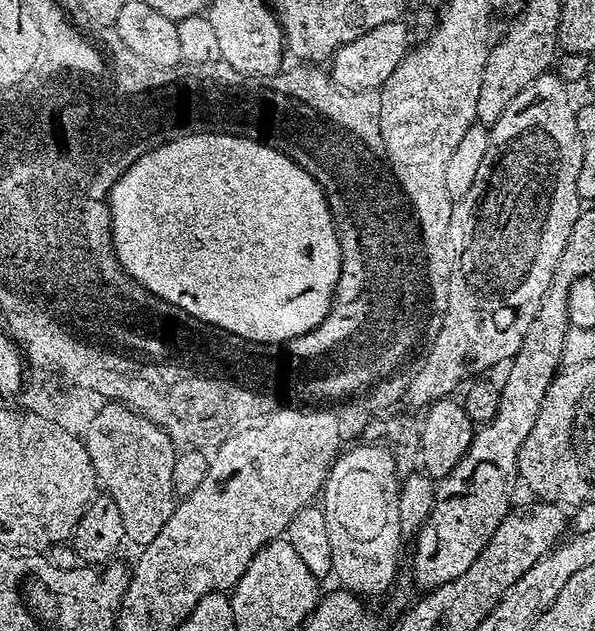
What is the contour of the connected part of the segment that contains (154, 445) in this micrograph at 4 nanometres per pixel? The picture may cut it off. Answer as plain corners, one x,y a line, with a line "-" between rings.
105,403
85,434
89,459
98,484
121,511
123,536
135,547
153,543
161,527
169,523
177,498
173,491
173,463
177,445
169,434
143,413
122,403

